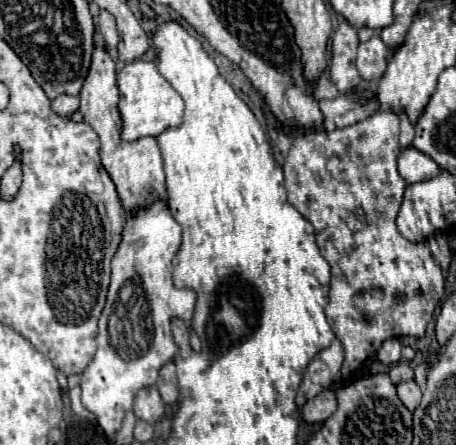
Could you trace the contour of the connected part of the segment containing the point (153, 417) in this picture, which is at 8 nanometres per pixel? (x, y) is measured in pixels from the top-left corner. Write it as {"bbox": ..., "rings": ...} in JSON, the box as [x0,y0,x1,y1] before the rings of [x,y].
{"bbox":[133,387,165,425],"rings":[[[151,387],[151,389],[143,389],[143,393],[139,393],[139,397],[135,397],[133,411],[139,419],[155,425],[165,413],[165,403],[163,403],[159,391],[155,387]]]}

